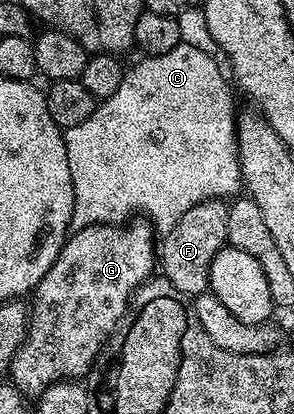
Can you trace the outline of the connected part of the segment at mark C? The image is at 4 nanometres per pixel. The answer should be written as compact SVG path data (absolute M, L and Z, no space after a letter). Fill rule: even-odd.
M183 42L176 45L172 50L168 50L168 54L160 54L159 56L146 56L145 58L142 58L142 61L140 61L139 64L131 70L131 72L129 69L129 71L127 71L125 75L123 75L120 86L116 86L116 90L113 92L112 95L99 99L97 101L94 113L90 115L87 120L85 120L84 122L80 122L80 126L72 126L71 128L65 129L64 135L66 137L66 149L68 150L68 170L72 174L72 190L74 191L74 209L72 210L72 218L70 219L71 229L77 230L80 228L87 228L88 226L92 226L93 224L116 224L119 222L126 222L129 221L131 217L133 217L135 214L146 212L142 214L144 214L145 219L149 221L149 223L152 225L155 233L165 234L172 230L172 226L176 226L176 222L180 222L180 217L182 217L185 212L187 212L188 210L192 210L192 206L196 206L197 204L199 204L200 202L204 202L205 200L212 200L215 198L230 198L235 195L235 193L233 194L233 192L236 191L237 188L239 191L240 173L238 171L238 129L236 127L236 111L234 112L235 93L232 91L231 85L228 83L228 80L228 85L226 85L226 80L224 77L222 77L223 65L221 63L219 64L220 65L218 65L217 62L214 61L213 58L205 52L204 49L197 48L196 45L189 44L189 42Z

